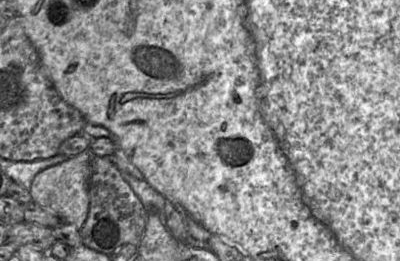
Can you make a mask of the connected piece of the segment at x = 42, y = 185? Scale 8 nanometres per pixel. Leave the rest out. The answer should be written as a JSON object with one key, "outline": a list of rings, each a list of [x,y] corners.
{"outline":[[[86,150],[66,161],[40,171],[31,183],[32,201],[60,217],[62,222],[69,223],[80,230],[87,218],[89,209],[91,158],[91,152]]]}

